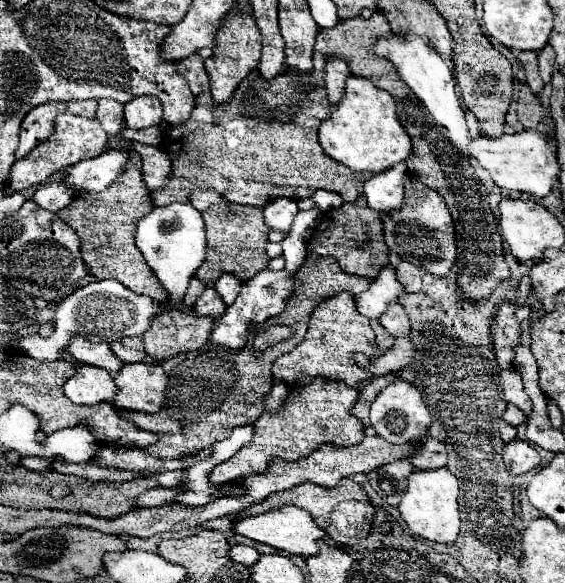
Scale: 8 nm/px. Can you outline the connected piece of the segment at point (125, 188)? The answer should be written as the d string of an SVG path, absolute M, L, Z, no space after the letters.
M133 153L131 161L127 163L127 169L113 181L105 191L101 193L79 193L71 205L57 211L57 215L63 221L69 221L69 225L77 231L81 239L81 253L85 259L85 265L97 279L117 279L129 289L149 295L157 301L165 301L167 293L157 281L155 273L145 263L141 251L135 245L135 229L137 221L153 211L151 193L143 181L141 175L141 155Z

